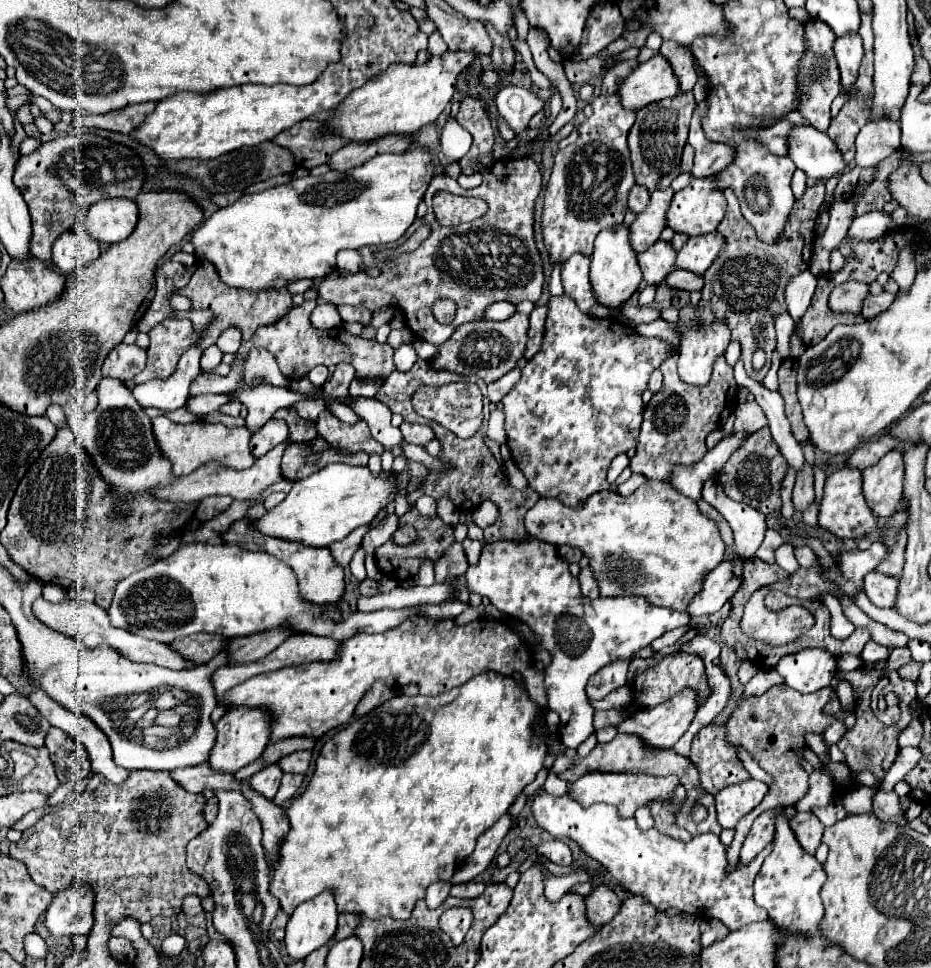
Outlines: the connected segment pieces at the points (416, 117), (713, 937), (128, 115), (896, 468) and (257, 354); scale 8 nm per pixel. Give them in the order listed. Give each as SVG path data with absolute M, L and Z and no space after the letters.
M447 50L443 56L431 56L425 64L391 64L365 86L351 92L351 96L337 106L335 116L329 118L329 126L333 132L359 142L377 140L389 134L415 134L421 126L435 122L445 110L455 94L459 74L469 68L473 60L473 52Z
M703 920L701 922L701 942L703 942L703 946L707 948L707 946L715 944L717 940L721 940L723 938L721 932L729 932L729 928L723 922L719 922L719 920Z
M143 102L143 104L131 104L123 110L115 110L105 116L83 116L81 124L87 128L105 128L113 132L129 134L131 128L143 124L141 120L147 118L155 110L157 102Z
M897 450L887 452L875 466L863 470L863 494L873 512L889 518L901 506L903 490L903 456Z
M251 350L245 362L243 384L255 382L255 380L265 380L273 386L285 386L285 388L289 386L289 380L279 372L275 358L267 350Z

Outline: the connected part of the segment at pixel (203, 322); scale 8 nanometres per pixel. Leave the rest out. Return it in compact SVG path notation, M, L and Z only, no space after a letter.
M175 311L173 318L186 318L191 320L195 324L195 328L205 328L209 322L211 322L211 316L209 312L187 312L187 311Z

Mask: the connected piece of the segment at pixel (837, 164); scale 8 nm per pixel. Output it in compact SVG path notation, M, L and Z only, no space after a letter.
M793 124L789 138L789 158L811 178L831 178L845 168L837 144L817 128Z

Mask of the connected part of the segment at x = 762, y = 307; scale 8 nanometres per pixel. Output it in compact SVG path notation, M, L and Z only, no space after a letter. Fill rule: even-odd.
M817 184L813 188L807 188L807 194L803 194L803 200L795 202L795 208L789 216L787 228L783 232L783 240L779 244L769 246L763 244L757 236L751 224L741 216L739 210L739 200L731 188L725 190L727 196L727 212L725 218L721 220L717 232L725 236L727 244L723 252L715 258L711 268L703 274L705 276L705 288L701 290L703 298L699 302L699 314L695 314L697 306L687 306L681 308L679 316L679 332L687 330L687 326L695 320L701 324L711 324L715 320L725 320L731 328L731 338L741 342L743 350L743 362L747 374L763 382L769 366L771 366L771 352L775 350L775 316L785 312L785 288L789 280L807 270L811 262L811 250L813 250L813 238L815 238L815 216L821 210L823 198L825 198L825 184ZM759 324L761 332L759 336L753 334L753 326ZM761 348L767 354L765 366L761 370L753 370L753 354L755 350Z

